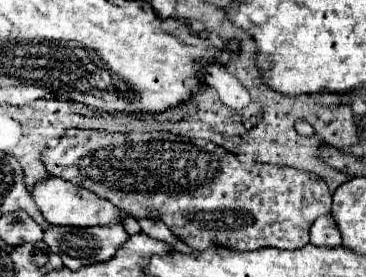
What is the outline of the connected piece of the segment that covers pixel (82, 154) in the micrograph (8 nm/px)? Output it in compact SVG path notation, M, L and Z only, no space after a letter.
M65 130L65 134L61 136L59 144L55 148L45 148L41 152L41 160L47 168L47 172L51 176L63 178L75 186L87 188L91 192L95 192L99 198L105 198L109 202L113 202L119 208L127 208L135 218L145 218L145 212L149 208L157 208L161 212L161 220L169 226L169 230L183 240L187 246L191 246L193 250L205 250L209 248L213 242L221 242L223 246L235 248L235 250L257 250L257 248L283 248L283 250L295 250L295 248L303 248L309 244L309 228L311 224L323 216L329 214L331 210L331 192L327 188L327 184L317 178L315 174L297 170L297 168L289 168L289 166L277 166L277 164L259 164L259 162L241 162L235 154L227 152L225 148L209 142L209 140L193 140L193 138L185 138L185 136L175 136L169 132L125 132L125 134L107 134L107 132L99 132L99 130Z

